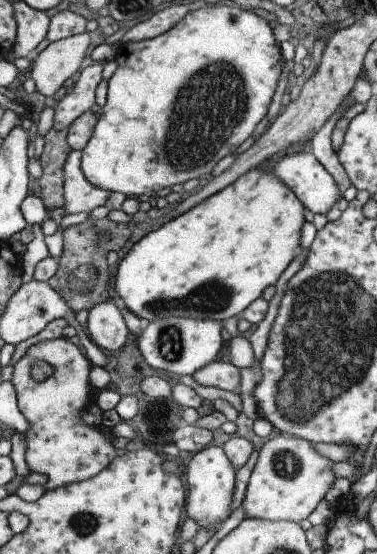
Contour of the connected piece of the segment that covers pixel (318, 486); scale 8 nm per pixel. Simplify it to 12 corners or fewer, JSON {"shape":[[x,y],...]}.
{"shape":[[298,436],[257,453],[245,518],[298,523],[336,479]]}

